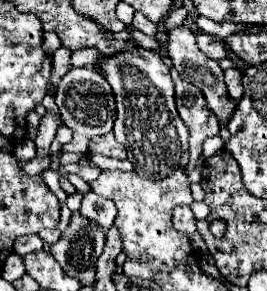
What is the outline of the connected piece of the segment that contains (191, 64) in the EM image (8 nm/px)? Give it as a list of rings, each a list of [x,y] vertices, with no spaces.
[[[178,25],[178,27],[172,27],[168,31],[168,49],[166,49],[166,53],[174,61],[174,67],[180,73],[180,77],[194,83],[204,93],[204,97],[208,101],[208,107],[218,117],[220,125],[226,127],[228,119],[234,113],[234,103],[230,103],[230,99],[228,99],[228,91],[226,91],[226,85],[224,85],[224,71],[216,61],[212,61],[210,57],[206,57],[200,51],[200,47],[196,43],[196,37],[194,37],[194,33],[192,33],[192,29],[188,25]]]

